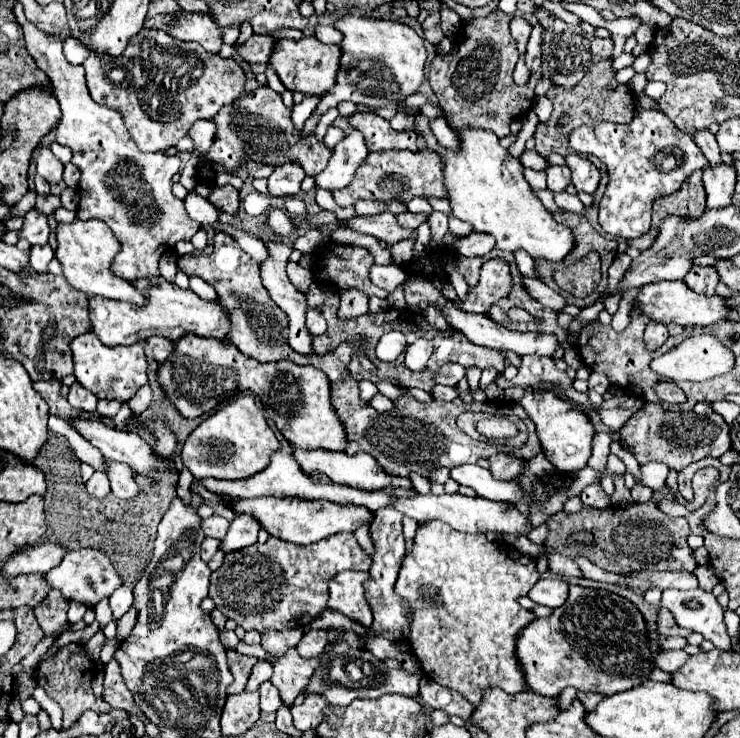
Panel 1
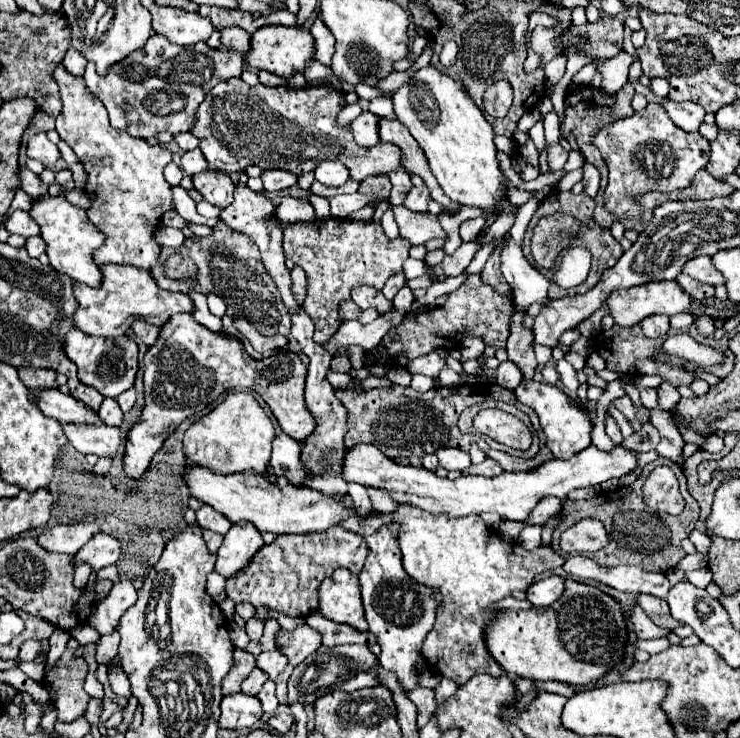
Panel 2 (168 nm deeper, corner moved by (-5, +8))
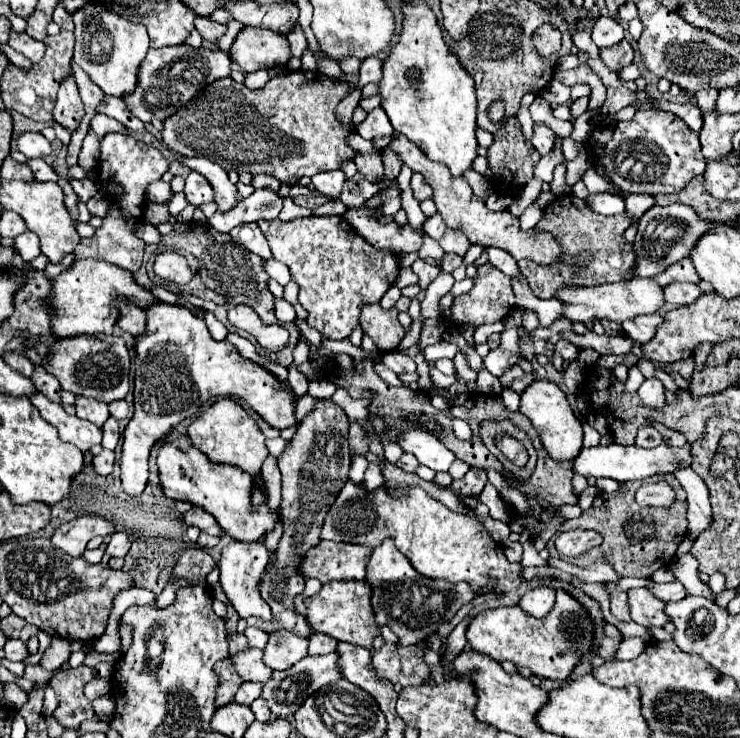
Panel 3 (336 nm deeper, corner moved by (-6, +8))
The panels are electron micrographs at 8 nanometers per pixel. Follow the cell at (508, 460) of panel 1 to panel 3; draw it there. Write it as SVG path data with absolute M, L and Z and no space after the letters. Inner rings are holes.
M470 468L470 470L464 474L464 478L452 480L452 488L454 488L456 492L462 492L464 496L466 496L466 494L476 496L476 494L482 492L482 488L484 488L486 482L488 482L488 476L486 476L486 470L484 470L484 468Z

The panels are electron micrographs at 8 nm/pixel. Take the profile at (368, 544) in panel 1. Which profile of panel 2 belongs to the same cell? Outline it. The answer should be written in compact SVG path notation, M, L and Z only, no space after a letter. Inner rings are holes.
M350 482L348 494L351 497L353 508L363 518L368 518L374 513L371 500L364 486Z

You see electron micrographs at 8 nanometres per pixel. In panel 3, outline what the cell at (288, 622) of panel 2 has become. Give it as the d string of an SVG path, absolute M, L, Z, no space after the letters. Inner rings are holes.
M232 540L230 544L226 544L222 548L222 556L220 556L220 564L218 564L220 586L226 592L226 596L230 598L230 602L232 602L232 606L238 612L240 618L256 616L256 618L262 618L262 620L268 620L268 622L274 620L274 614L272 614L270 606L262 600L260 590L258 590L258 580L260 580L260 574L264 572L266 564L268 564L268 558L270 558L270 552L258 540L256 542L236 542L236 540Z

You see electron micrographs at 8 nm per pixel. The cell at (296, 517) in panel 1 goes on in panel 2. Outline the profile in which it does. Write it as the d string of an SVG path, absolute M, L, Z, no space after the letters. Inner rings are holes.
M187 464L183 470L183 480L187 480L187 488L189 494L193 498L197 498L203 504L209 504L211 508L215 508L217 512L221 512L225 518L231 520L231 524L239 524L239 522L251 522L259 532L273 532L273 534L307 534L307 532L321 532L327 530L335 524L339 524L341 520L345 520L349 516L349 508L345 508L341 502L335 502L331 496L325 496L321 492L309 490L309 488L293 488L293 484L289 484L289 480L285 478L265 478L265 474L257 474L257 472L239 472L239 474L229 474L229 476L221 476L217 472L209 472L209 468L201 468L195 464Z

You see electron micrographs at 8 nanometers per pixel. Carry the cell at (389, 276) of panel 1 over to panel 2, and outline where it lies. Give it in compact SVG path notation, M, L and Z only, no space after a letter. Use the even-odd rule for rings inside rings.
M395 274L395 276L391 276L389 280L387 280L387 284L383 286L383 294L385 294L385 298L387 300L393 300L393 296L403 288L407 284L407 280L405 280L405 276L403 274Z

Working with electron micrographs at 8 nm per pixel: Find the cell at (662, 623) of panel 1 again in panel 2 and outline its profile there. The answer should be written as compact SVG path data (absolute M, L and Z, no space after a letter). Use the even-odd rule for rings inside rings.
M639 594L637 596L637 604L645 610L645 614L659 626L659 628L665 628L665 630L673 630L677 628L681 622L673 620L673 616L669 614L669 606L665 600L659 600L655 596L649 596L649 594Z

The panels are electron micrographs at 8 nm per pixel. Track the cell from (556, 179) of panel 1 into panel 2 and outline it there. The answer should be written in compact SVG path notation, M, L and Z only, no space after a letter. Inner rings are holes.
M553 144L553 146L547 146L547 164L549 168L555 172L555 170L561 170L563 164L567 162L567 150L561 148L561 144Z

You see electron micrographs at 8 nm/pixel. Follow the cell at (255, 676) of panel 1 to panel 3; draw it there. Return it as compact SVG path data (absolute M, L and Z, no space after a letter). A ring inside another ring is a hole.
M244 682L244 684L238 688L234 700L236 700L238 704L250 706L260 694L262 694L262 684L260 684L260 682Z

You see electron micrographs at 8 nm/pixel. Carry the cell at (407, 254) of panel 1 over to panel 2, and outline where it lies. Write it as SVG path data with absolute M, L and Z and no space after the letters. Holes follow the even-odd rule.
M273 216L273 220L277 220L277 224L281 224L283 228L283 250L285 256L289 256L293 260L295 266L301 266L307 274L307 300L303 302L303 308L307 308L305 312L309 314L309 318L315 324L315 334L313 340L317 340L317 344L327 342L337 328L343 324L341 316L339 316L339 304L343 300L351 300L351 290L355 286L367 284L373 286L377 290L381 290L387 282L387 278L391 278L393 274L403 272L403 262L409 258L409 240L397 236L395 240L387 238L381 222L379 220L355 220L351 222L349 218L329 218L329 220L313 220L313 222L281 222L277 216Z

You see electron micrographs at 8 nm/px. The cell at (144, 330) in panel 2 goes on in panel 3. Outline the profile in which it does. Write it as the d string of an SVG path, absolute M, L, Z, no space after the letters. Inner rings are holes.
M122 308L122 320L118 320L118 326L132 336L142 336L146 332L146 312L140 308Z

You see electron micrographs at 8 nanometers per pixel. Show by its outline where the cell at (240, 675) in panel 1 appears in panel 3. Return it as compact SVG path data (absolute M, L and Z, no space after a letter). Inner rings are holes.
M224 658L216 664L216 670L218 670L218 678L220 678L220 684L216 688L216 706L224 706L224 704L230 704L234 700L234 694L236 690L240 688L242 684L242 678L238 676L236 672L236 666L230 658Z

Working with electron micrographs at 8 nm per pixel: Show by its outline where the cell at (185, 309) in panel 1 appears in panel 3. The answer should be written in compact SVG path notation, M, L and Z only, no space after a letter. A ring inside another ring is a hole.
M74 260L74 264L60 276L52 278L52 308L54 308L54 334L60 338L114 334L114 324L120 318L118 304L126 300L142 310L158 304L160 300L134 280L134 274L100 260Z

